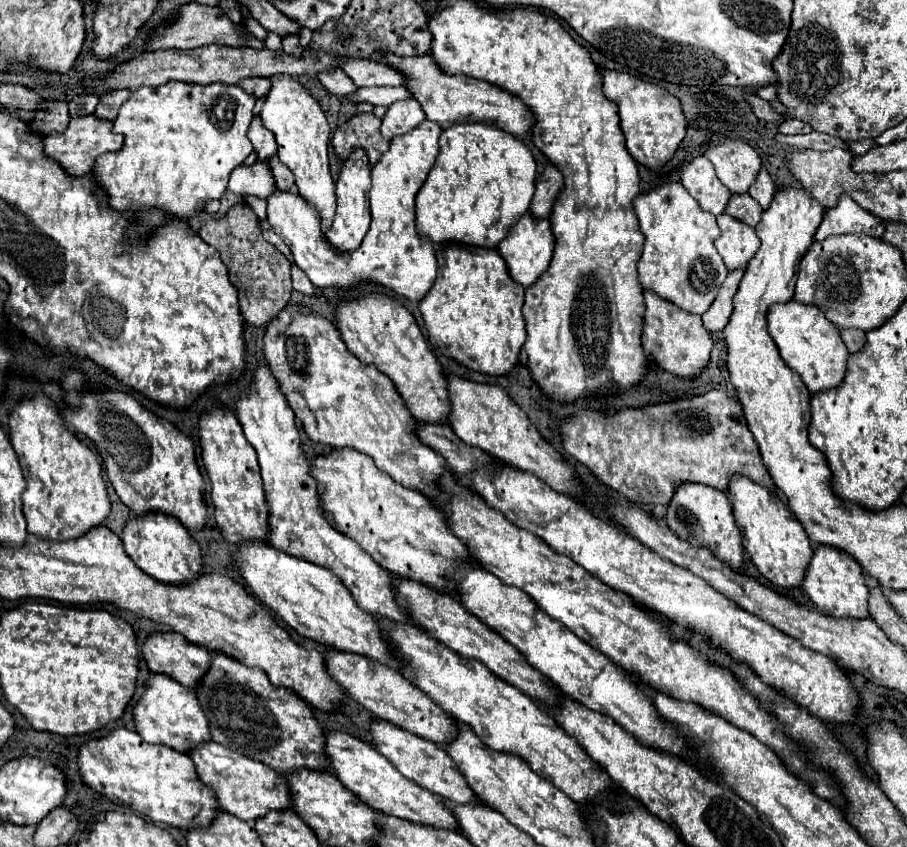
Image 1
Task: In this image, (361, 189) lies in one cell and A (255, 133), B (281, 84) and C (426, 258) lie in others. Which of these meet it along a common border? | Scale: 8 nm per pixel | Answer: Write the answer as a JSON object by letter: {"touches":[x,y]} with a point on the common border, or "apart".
{"A":"apart","B":{"touches":[335,207]},"C":{"touches":[369,223]}}

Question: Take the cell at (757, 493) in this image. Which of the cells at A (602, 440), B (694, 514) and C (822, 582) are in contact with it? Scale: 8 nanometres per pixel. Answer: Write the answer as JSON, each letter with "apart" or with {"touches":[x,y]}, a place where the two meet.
{"A":{"touches":[752,481]},"B":{"touches":[736,524]},"C":{"touches":[807,567]}}

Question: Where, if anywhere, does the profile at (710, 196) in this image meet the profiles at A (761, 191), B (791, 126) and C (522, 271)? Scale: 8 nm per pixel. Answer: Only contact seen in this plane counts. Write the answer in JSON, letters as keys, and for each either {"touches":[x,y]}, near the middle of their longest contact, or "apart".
{"A":"apart","B":"apart","C":"apart"}

